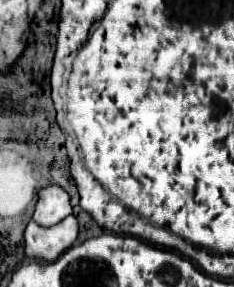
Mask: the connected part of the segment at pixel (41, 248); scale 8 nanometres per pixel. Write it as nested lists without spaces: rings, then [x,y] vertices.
[[[76,216],[64,218],[52,228],[42,228],[34,220],[26,226],[24,248],[28,258],[40,258],[44,262],[54,262],[64,250],[68,250],[78,238]]]

